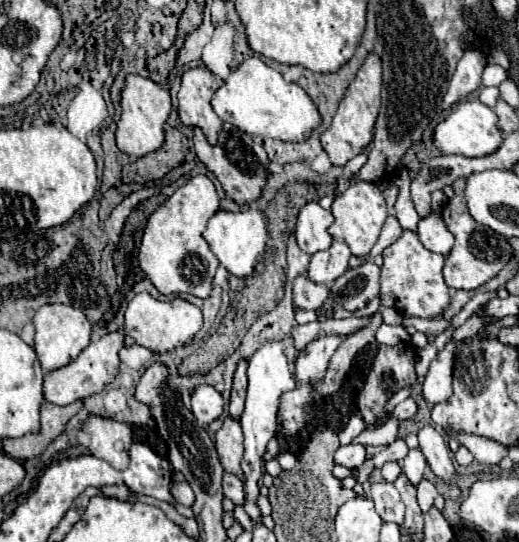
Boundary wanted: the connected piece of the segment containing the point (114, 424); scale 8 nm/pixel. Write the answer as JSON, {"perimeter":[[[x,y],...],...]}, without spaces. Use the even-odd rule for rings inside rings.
{"perimeter":[[[88,415],[82,431],[90,437],[88,449],[94,457],[108,461],[114,469],[128,467],[128,447],[132,445],[132,427],[128,423],[102,415]]]}

